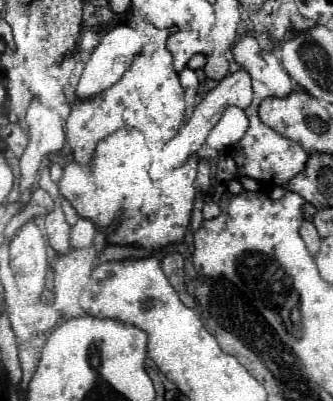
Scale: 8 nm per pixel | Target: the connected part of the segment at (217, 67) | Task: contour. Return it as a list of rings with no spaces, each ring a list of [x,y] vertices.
[[[211,55],[211,57],[207,57],[203,71],[205,71],[205,77],[221,81],[229,73],[229,63],[223,55]]]

